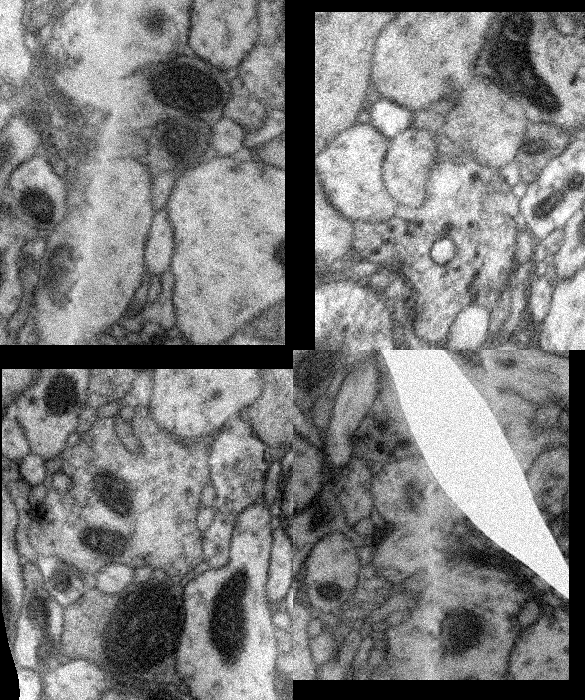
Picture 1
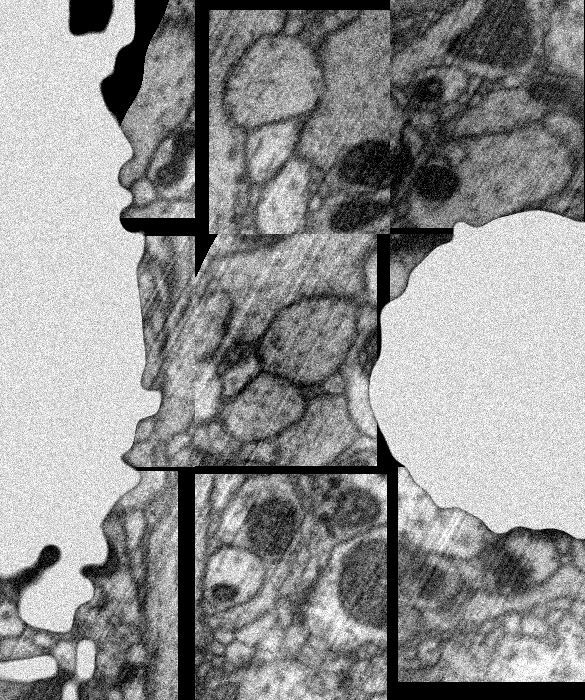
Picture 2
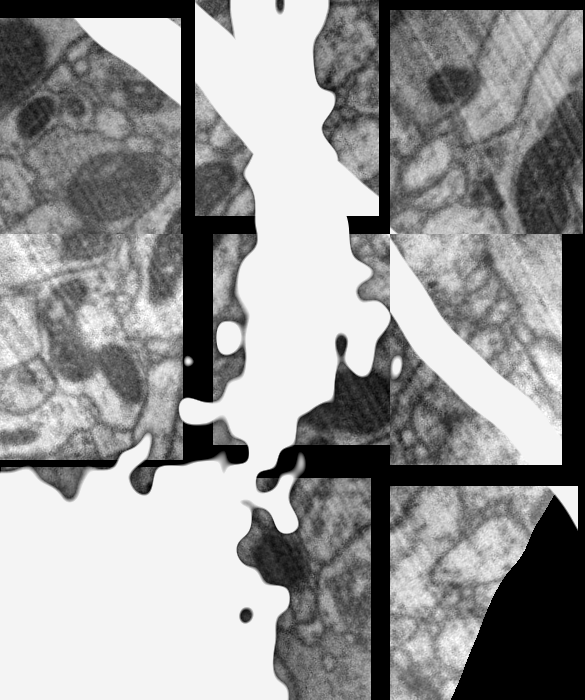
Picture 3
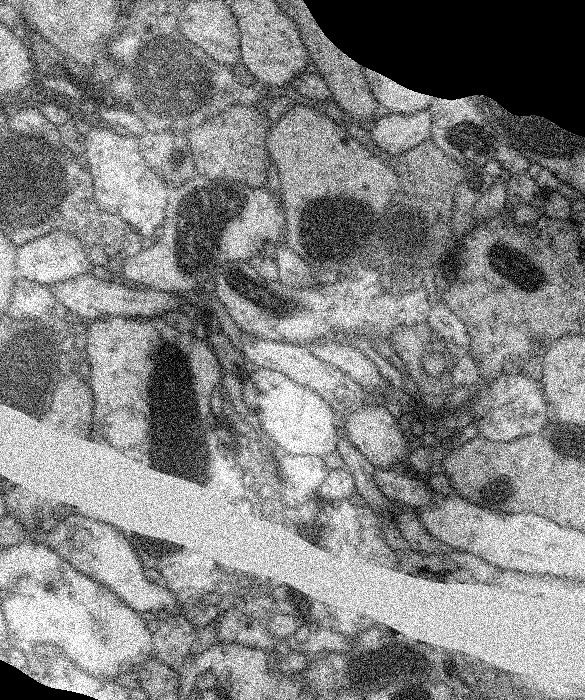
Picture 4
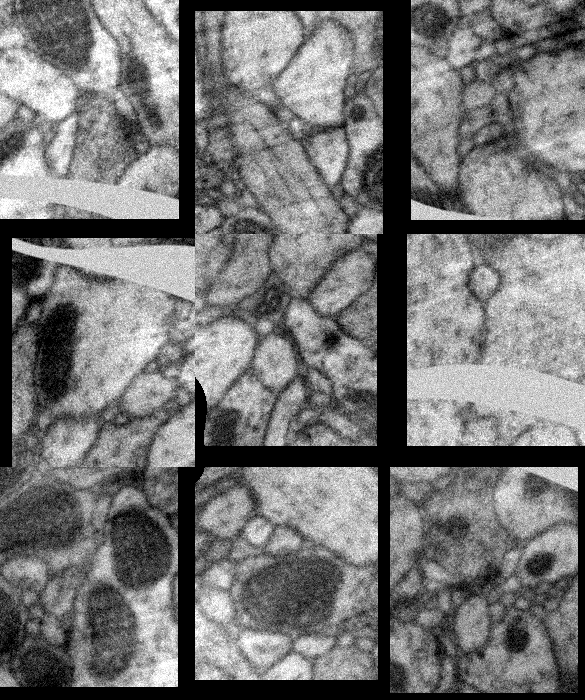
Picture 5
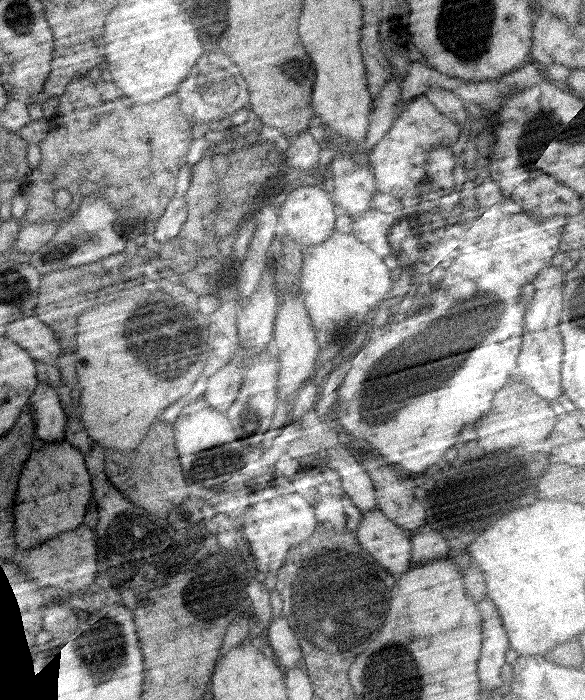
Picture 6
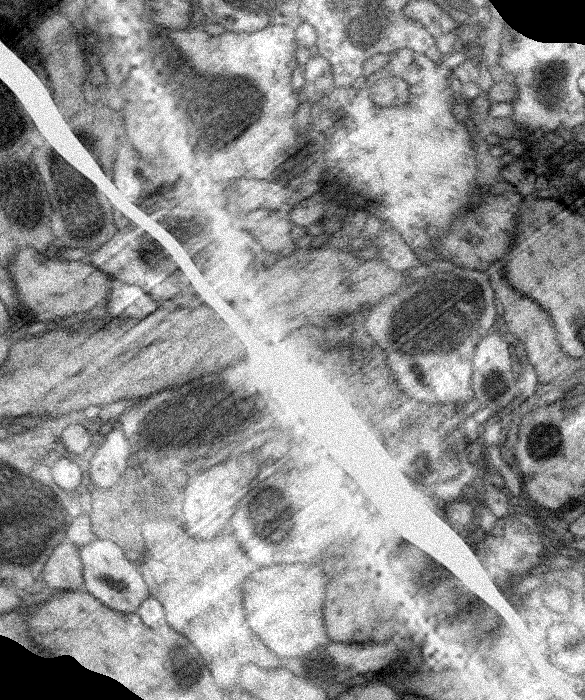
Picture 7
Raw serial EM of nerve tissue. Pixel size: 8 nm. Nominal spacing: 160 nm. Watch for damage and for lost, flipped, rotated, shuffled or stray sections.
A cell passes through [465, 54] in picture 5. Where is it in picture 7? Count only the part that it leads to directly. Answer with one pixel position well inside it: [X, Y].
[272, 228]

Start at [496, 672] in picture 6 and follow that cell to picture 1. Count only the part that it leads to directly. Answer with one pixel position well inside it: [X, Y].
[158, 250]

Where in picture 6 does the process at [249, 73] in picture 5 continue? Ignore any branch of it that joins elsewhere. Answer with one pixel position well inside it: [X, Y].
[150, 47]

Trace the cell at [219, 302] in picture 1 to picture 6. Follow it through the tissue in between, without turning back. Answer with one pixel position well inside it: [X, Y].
[553, 568]

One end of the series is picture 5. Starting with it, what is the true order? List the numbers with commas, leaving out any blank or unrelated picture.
5, 7, 2, 1, 3, 4, 6

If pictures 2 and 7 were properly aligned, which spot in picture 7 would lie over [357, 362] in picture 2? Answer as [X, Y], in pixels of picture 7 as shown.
[290, 547]

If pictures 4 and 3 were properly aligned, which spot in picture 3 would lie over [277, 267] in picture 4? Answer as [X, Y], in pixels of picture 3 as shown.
[120, 287]

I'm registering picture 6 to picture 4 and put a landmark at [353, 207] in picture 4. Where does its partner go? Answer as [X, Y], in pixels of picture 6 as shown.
[136, 344]

